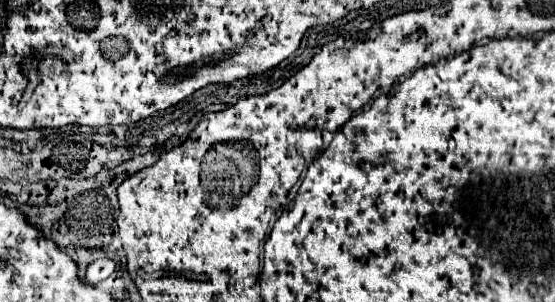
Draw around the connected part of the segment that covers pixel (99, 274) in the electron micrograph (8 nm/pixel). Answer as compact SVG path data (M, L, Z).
M107 257L93 261L93 263L87 267L87 281L89 281L91 285L97 285L99 281L107 279L107 277L111 275L111 271L115 271L115 267L117 267L117 263L115 263L113 259L107 259Z

